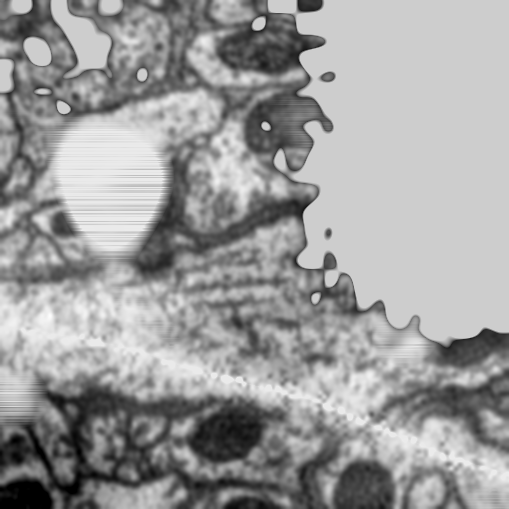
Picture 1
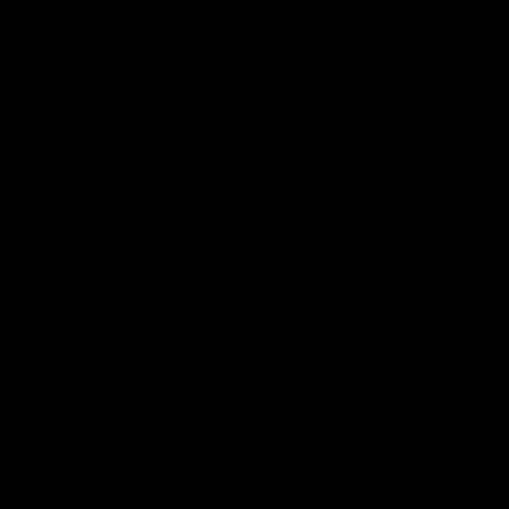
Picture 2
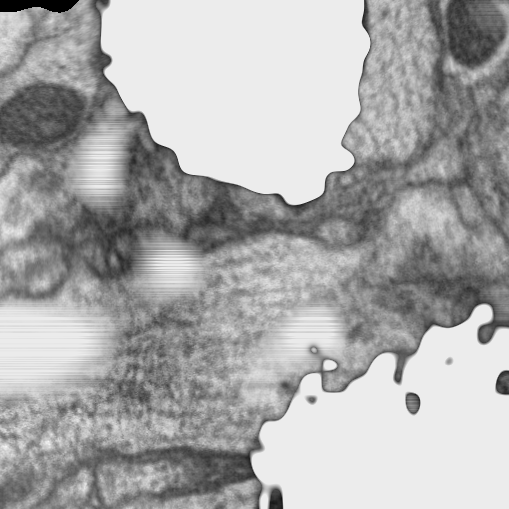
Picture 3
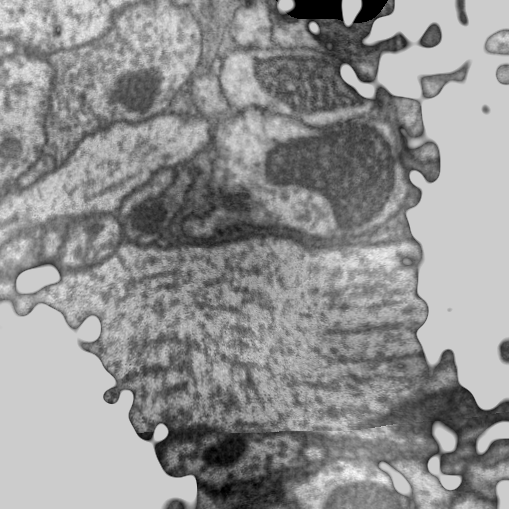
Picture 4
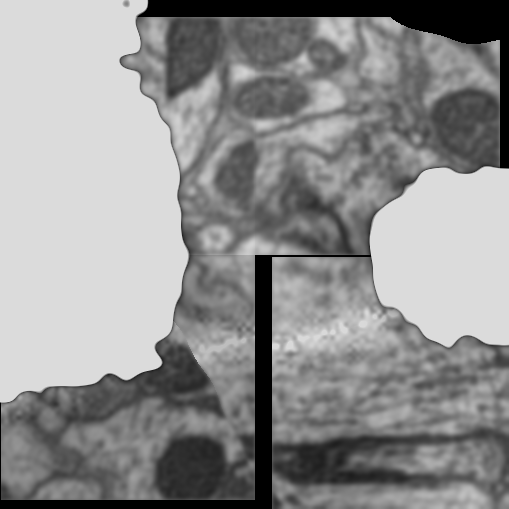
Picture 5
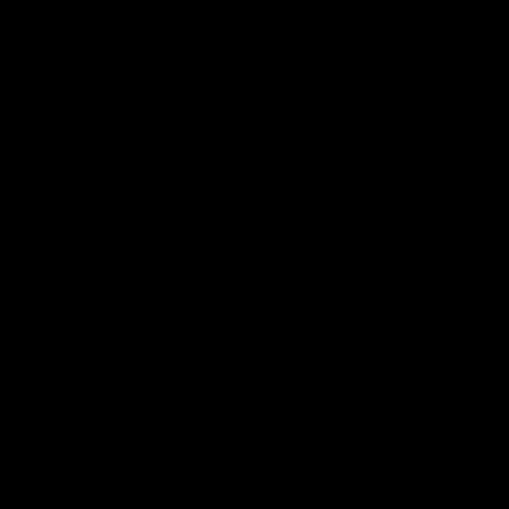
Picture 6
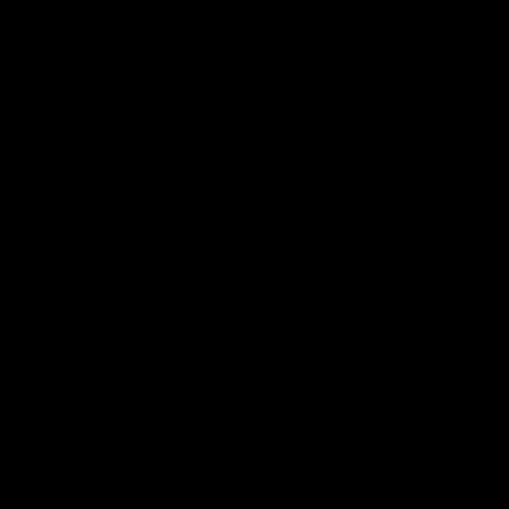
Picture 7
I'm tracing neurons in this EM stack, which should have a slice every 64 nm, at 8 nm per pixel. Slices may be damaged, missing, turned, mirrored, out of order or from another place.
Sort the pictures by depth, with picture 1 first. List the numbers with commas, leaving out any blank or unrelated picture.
1, 4, 3, 5

